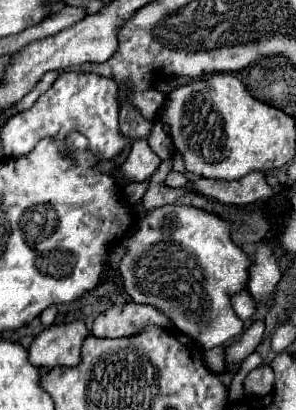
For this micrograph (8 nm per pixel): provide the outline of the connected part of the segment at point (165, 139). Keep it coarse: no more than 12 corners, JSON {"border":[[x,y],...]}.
{"border":[[153,122],[147,136],[151,150],[167,160],[173,154],[171,138],[161,122]]}

